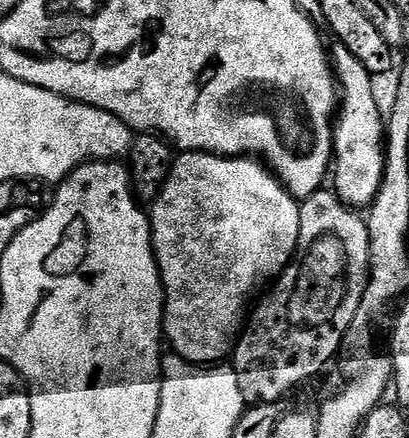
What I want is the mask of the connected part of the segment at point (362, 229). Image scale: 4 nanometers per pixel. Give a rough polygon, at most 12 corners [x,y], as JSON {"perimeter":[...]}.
{"perimeter":[[300,204],[294,259],[232,353],[247,405],[343,351],[370,281],[365,219]]}

